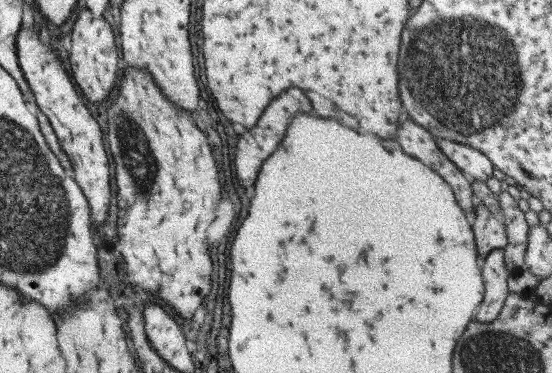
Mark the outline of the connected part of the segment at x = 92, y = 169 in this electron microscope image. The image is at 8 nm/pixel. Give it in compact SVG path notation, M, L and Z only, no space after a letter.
M33 27L20 30L16 39L17 55L20 68L24 73L31 92L35 96L35 104L43 112L52 125L53 131L63 151L69 156L74 171L74 180L85 194L89 202L92 229L103 225L109 211L109 195L111 195L111 177L109 161L105 145L102 145L101 126L91 116L87 107L75 91L69 73L63 67L55 49L47 48L34 32Z

